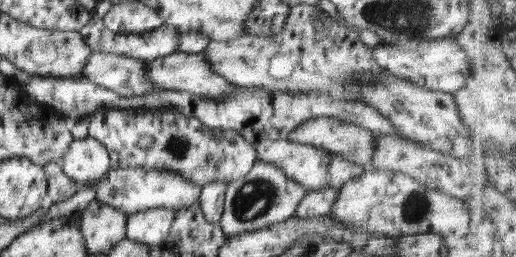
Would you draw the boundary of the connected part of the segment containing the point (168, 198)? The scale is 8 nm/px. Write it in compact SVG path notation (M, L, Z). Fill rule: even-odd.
M111 168L97 182L94 190L95 199L127 215L147 209L189 207L200 200L202 191L193 182L181 177L180 173L147 168Z

